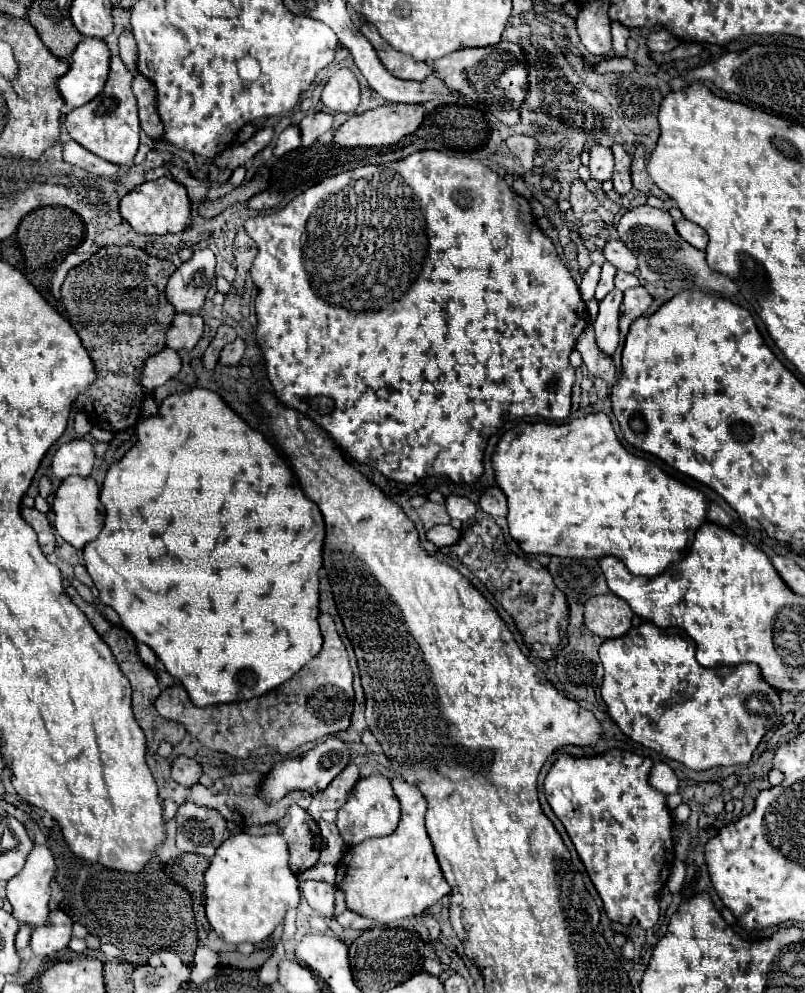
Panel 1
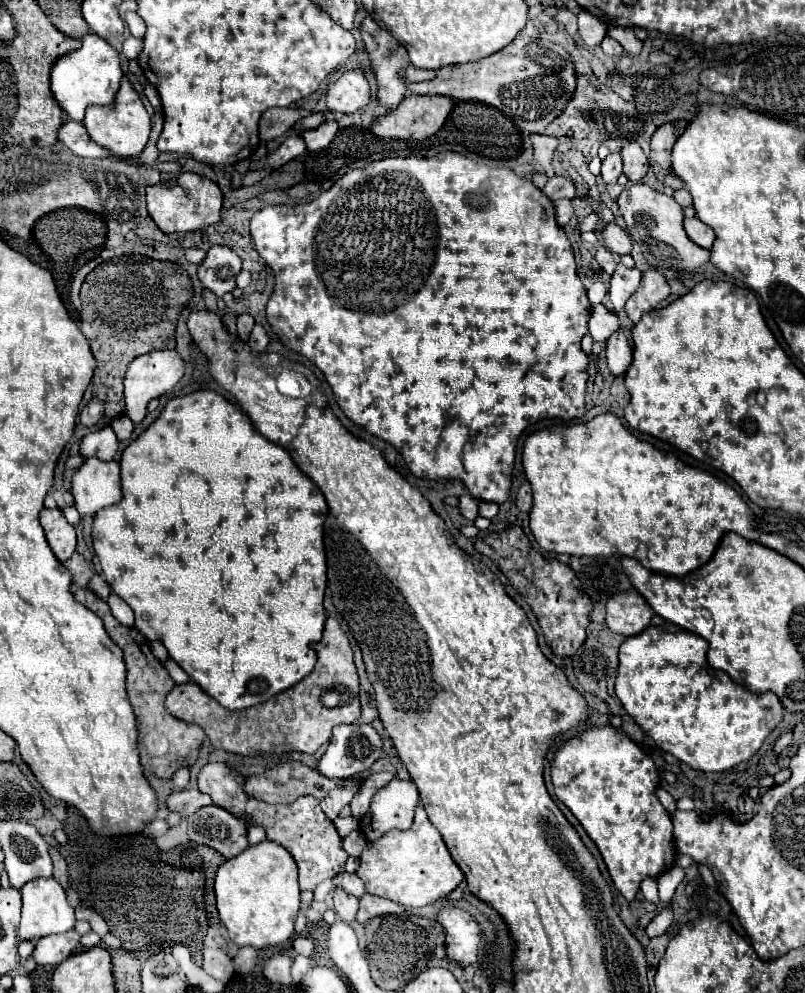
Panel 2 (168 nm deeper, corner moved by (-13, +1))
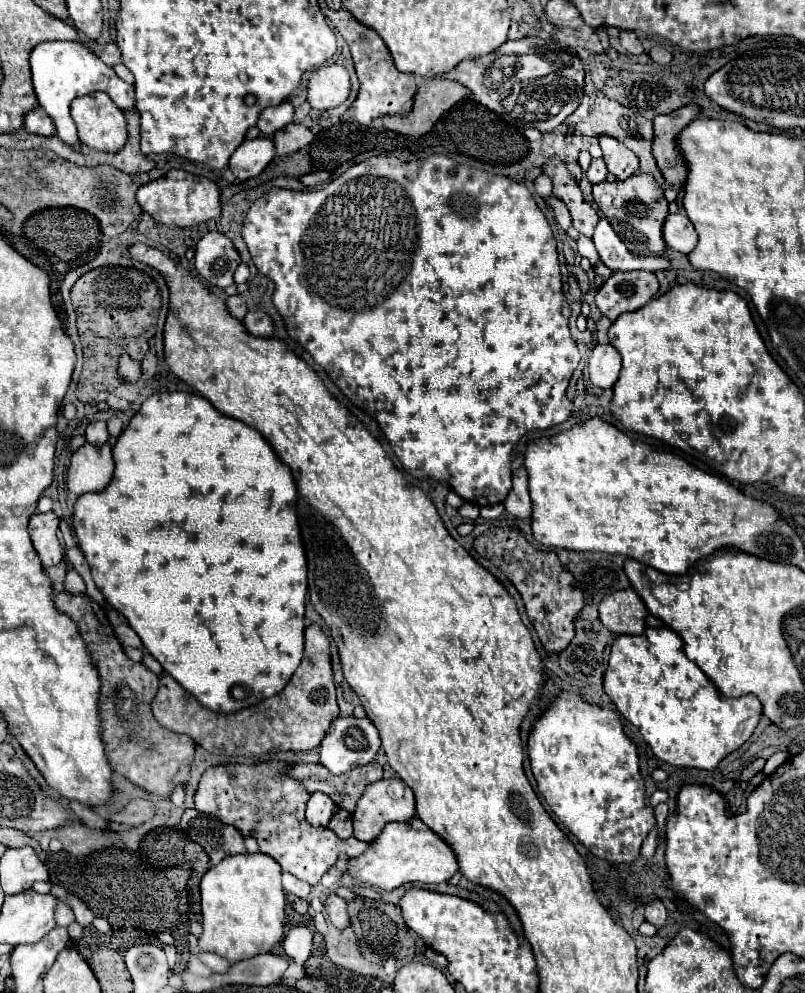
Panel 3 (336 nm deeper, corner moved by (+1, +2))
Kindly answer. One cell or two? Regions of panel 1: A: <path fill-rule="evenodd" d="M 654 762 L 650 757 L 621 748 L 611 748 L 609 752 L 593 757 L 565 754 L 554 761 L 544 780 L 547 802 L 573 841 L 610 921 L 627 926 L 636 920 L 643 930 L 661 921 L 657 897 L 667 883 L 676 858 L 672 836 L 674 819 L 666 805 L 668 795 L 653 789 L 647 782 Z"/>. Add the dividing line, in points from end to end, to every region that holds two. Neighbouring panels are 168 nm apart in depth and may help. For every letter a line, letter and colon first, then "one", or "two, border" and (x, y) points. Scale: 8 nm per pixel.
A: one

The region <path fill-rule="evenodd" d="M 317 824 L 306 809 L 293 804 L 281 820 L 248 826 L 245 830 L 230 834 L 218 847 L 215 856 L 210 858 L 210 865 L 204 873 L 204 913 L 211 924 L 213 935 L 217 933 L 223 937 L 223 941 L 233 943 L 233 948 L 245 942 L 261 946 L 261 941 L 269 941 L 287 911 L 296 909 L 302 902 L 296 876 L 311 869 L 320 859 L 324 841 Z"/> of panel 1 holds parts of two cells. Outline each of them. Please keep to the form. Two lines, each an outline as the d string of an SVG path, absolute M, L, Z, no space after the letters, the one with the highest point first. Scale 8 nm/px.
M297 804L287 809L281 820L266 825L248 826L245 832L255 836L279 834L289 849L289 867L295 876L311 869L320 859L324 846L318 823Z
M245 830L230 834L218 847L215 856L210 858L210 865L204 873L204 913L212 928L223 941L233 943L235 948L240 943L252 943L261 946L261 941L269 941L277 925L283 922L287 911L296 909L302 902L296 876L289 867L289 849L285 839L279 834L255 836Z

